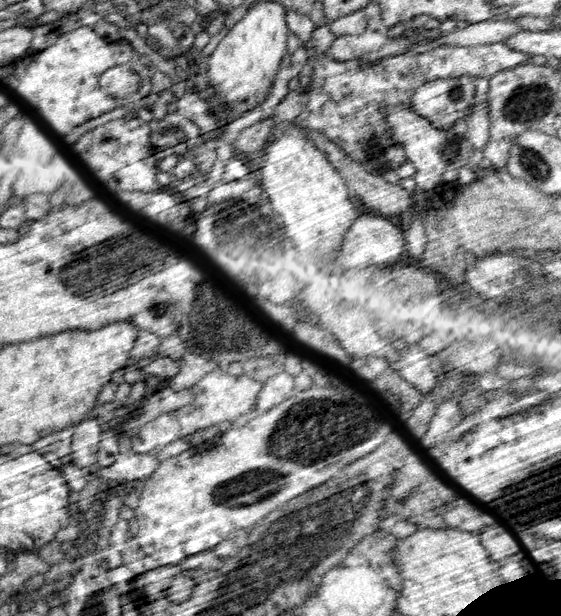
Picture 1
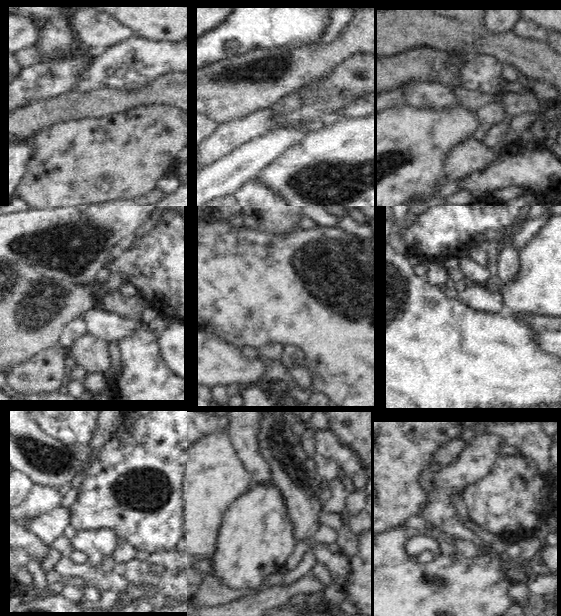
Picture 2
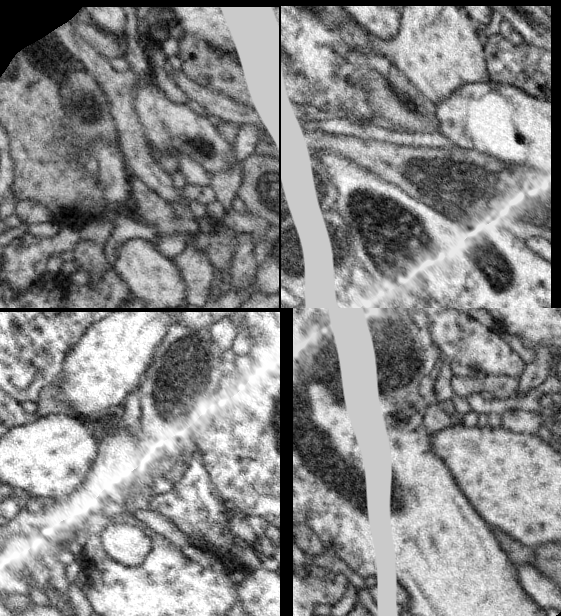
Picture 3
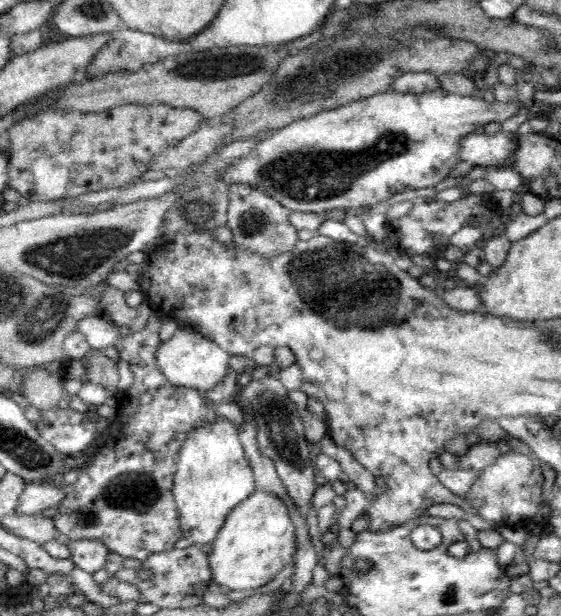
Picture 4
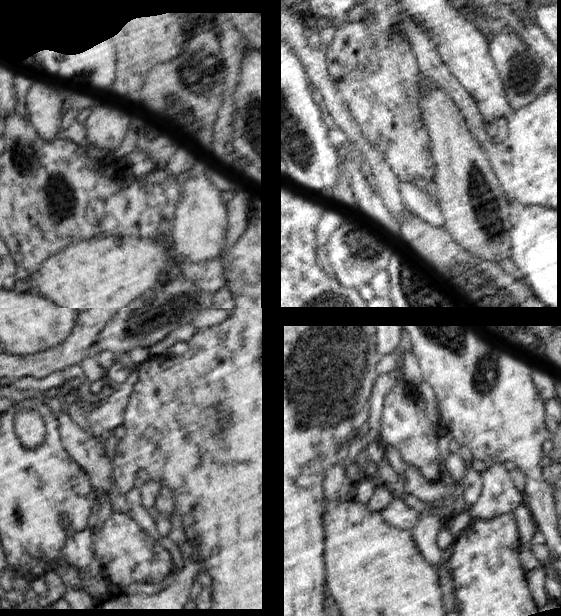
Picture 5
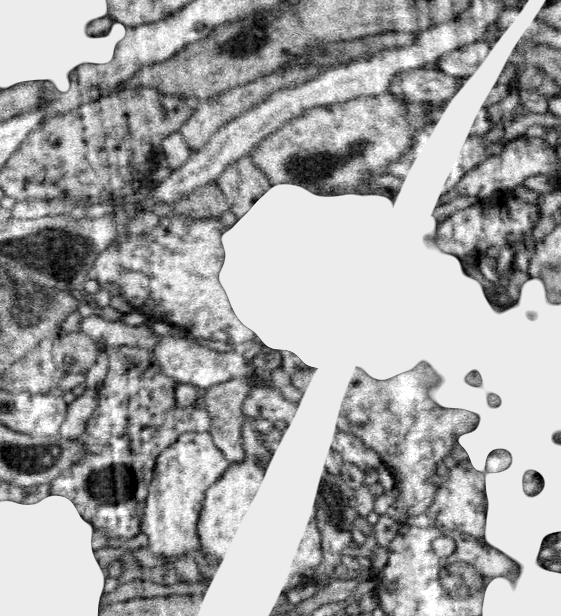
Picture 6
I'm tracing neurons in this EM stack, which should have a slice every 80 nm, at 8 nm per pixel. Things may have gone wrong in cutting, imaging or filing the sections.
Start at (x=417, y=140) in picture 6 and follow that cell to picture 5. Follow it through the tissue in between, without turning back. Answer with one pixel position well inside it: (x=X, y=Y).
(x=498, y=497)

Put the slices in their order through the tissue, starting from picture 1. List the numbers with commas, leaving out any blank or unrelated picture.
1, 3, 5, 4, 2, 6

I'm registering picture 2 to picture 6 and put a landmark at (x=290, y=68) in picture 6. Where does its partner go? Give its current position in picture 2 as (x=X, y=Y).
(x=326, y=90)

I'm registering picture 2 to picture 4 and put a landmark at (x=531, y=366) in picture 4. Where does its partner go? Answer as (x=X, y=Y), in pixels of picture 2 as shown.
(x=543, y=363)

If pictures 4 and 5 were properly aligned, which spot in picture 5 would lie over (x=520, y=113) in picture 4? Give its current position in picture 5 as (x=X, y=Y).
(x=536, y=498)

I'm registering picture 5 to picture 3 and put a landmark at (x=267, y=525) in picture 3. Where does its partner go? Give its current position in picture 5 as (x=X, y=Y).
(x=150, y=478)

